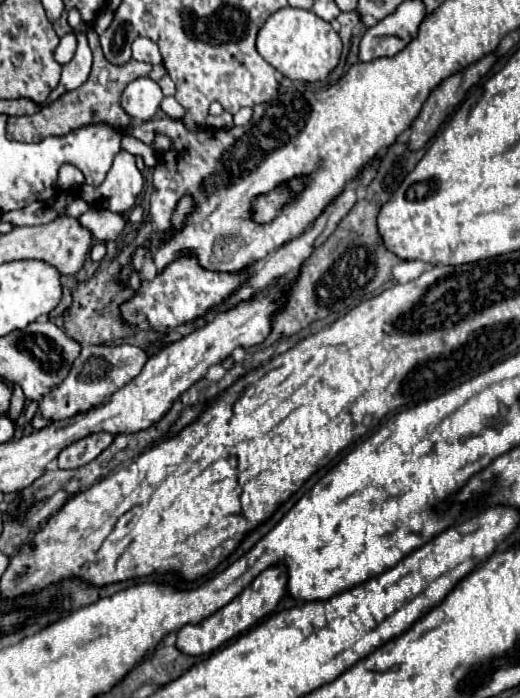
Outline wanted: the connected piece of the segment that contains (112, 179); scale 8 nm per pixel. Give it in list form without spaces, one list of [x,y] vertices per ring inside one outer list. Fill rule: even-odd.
[[[121,150],[113,166],[99,186],[83,184],[79,188],[79,196],[91,206],[91,208],[103,208],[115,214],[125,214],[133,210],[135,200],[139,192],[143,190],[143,176],[135,166],[135,158]]]

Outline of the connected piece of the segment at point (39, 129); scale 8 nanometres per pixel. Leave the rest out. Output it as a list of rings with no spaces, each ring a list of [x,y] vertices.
[[[89,30],[87,38],[89,38],[89,46],[93,50],[93,70],[91,70],[89,80],[83,86],[79,86],[77,90],[65,92],[55,104],[43,106],[33,116],[9,116],[7,118],[7,138],[9,140],[39,142],[47,136],[61,136],[61,134],[67,134],[69,130],[81,128],[85,124],[95,124],[95,122],[105,122],[105,124],[113,126],[117,132],[125,132],[131,126],[131,118],[119,106],[121,94],[129,82],[133,82],[135,78],[147,76],[153,66],[147,62],[137,62],[137,60],[127,62],[125,66],[113,66],[111,62],[105,60],[105,56],[101,52],[97,32]]]

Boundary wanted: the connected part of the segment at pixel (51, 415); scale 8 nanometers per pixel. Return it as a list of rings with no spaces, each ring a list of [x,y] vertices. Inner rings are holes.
[[[119,344],[119,346],[83,346],[75,364],[67,378],[55,386],[43,400],[39,400],[39,412],[45,420],[65,420],[79,412],[87,412],[111,398],[113,392],[123,388],[129,380],[133,380],[143,364],[147,362],[147,354],[143,348]]]

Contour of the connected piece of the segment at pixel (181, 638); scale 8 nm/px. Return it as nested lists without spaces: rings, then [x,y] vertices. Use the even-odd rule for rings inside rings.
[[[271,566],[271,568],[263,570],[237,598],[233,598],[227,606],[217,610],[213,616],[209,616],[207,620],[203,620],[195,626],[191,626],[191,624],[183,626],[177,632],[177,648],[189,656],[201,656],[201,654],[209,654],[209,652],[217,650],[219,646],[223,646],[225,642],[229,642],[237,636],[241,636],[243,632],[257,626],[261,620],[265,620],[275,610],[277,602],[285,594],[285,584],[287,584],[287,572],[283,566]]]

